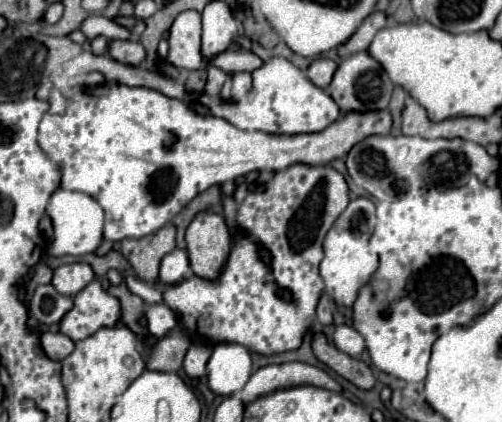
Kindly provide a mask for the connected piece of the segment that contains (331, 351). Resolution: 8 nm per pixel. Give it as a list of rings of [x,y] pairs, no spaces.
[[[323,334],[313,336],[313,352],[323,364],[327,364],[331,370],[335,370],[339,376],[343,376],[357,388],[371,390],[375,386],[371,368],[363,360],[351,358],[345,352],[339,352],[335,346],[329,346]]]

